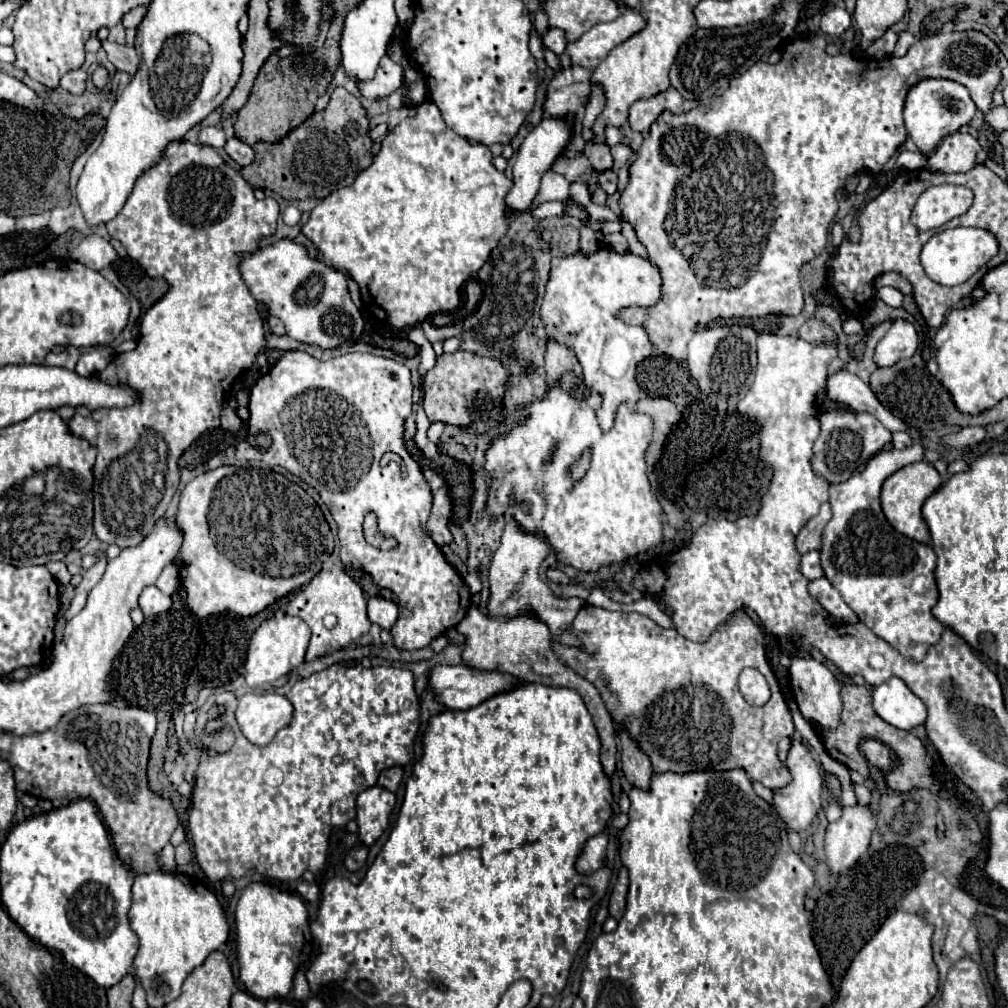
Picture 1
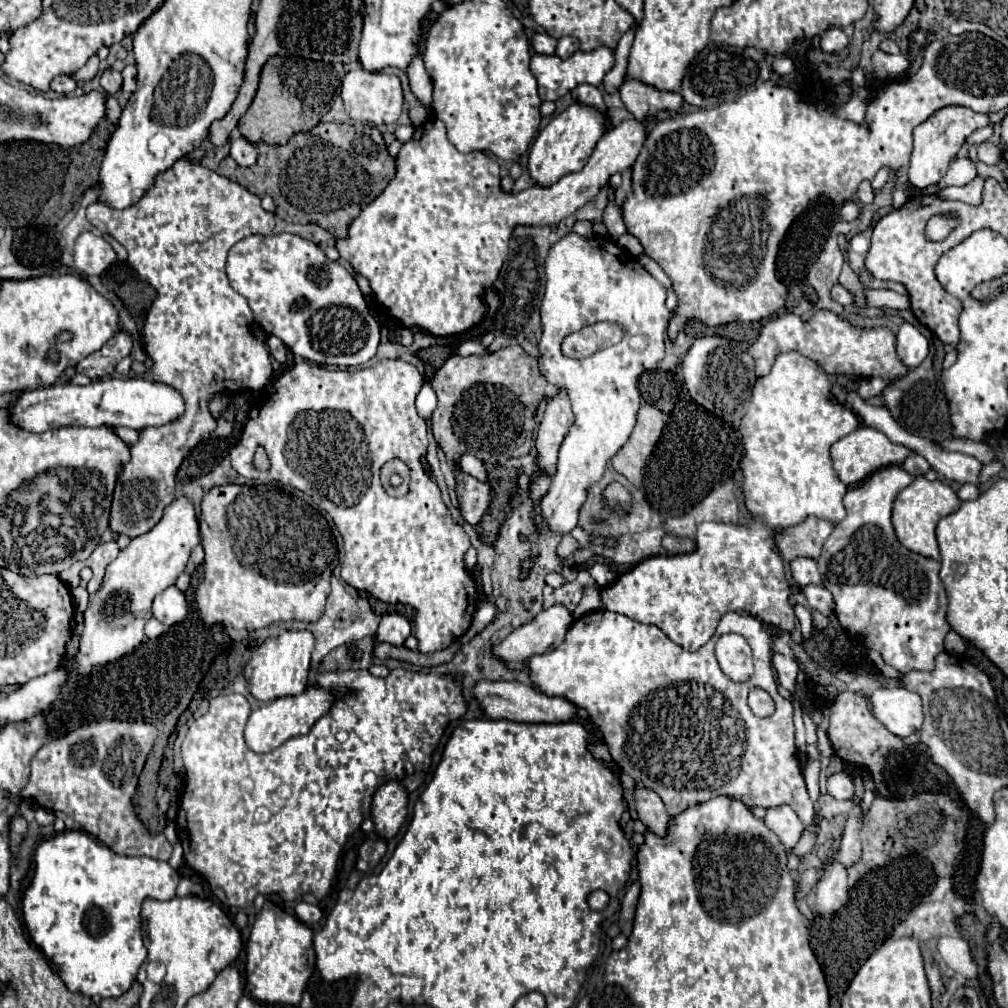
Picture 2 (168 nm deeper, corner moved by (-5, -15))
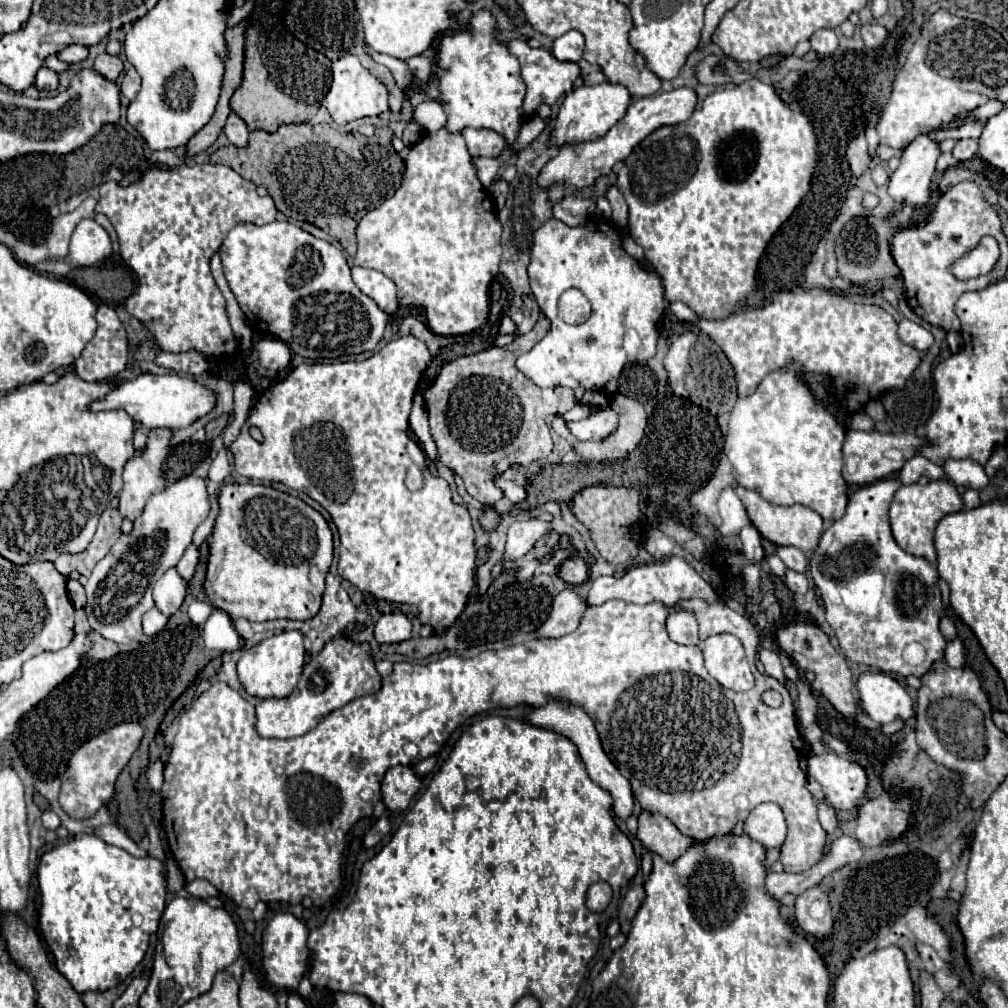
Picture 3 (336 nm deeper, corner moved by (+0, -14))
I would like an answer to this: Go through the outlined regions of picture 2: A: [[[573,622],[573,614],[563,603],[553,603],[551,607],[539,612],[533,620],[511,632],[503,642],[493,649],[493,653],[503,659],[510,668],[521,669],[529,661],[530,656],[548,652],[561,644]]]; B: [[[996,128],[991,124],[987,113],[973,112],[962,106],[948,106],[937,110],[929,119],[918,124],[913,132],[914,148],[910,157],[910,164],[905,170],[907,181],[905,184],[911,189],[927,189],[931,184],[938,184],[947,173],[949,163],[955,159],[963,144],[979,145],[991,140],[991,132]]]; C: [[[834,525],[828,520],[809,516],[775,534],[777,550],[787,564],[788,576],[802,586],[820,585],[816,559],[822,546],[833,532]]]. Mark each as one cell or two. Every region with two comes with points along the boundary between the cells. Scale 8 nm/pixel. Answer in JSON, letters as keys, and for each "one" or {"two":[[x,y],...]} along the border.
{"A":"one","B":{"two":[[992,126],[978,128],[966,140]]},"C":{"two":[[815,559],[799,555],[794,556],[786,563]]}}

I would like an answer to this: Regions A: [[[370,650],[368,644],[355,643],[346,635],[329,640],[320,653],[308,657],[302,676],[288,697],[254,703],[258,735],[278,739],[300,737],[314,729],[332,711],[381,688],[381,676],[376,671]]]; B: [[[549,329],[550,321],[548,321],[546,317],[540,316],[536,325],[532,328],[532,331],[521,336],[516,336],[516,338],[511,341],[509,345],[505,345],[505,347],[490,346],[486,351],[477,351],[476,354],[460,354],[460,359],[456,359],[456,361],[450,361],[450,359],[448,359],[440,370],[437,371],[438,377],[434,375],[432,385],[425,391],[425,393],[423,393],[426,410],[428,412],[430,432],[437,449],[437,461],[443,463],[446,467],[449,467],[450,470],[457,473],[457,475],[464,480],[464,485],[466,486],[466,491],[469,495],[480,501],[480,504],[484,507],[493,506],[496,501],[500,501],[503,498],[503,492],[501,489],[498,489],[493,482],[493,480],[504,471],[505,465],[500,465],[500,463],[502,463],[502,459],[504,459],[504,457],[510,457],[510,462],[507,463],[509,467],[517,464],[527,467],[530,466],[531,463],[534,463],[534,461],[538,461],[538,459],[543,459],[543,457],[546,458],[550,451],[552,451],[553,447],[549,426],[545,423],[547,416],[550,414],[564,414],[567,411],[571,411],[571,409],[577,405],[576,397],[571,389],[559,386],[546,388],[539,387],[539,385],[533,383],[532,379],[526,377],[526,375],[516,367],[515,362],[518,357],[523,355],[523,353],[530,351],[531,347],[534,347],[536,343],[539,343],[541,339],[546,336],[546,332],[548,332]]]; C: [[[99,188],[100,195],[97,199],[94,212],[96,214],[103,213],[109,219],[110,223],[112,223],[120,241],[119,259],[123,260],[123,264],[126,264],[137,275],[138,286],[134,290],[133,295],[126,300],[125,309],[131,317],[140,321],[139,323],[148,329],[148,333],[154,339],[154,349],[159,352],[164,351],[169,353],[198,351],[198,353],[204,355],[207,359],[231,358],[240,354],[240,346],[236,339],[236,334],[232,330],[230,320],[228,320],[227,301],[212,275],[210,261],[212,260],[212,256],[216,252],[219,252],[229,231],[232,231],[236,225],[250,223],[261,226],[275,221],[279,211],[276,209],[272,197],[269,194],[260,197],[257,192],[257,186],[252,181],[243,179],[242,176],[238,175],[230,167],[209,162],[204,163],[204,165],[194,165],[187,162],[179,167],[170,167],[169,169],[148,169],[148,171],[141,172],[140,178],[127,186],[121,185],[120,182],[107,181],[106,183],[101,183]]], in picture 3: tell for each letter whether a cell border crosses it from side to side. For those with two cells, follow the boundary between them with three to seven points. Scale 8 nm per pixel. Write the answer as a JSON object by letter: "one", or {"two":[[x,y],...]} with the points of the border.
{"A":"one","B":"one","C":"one"}

